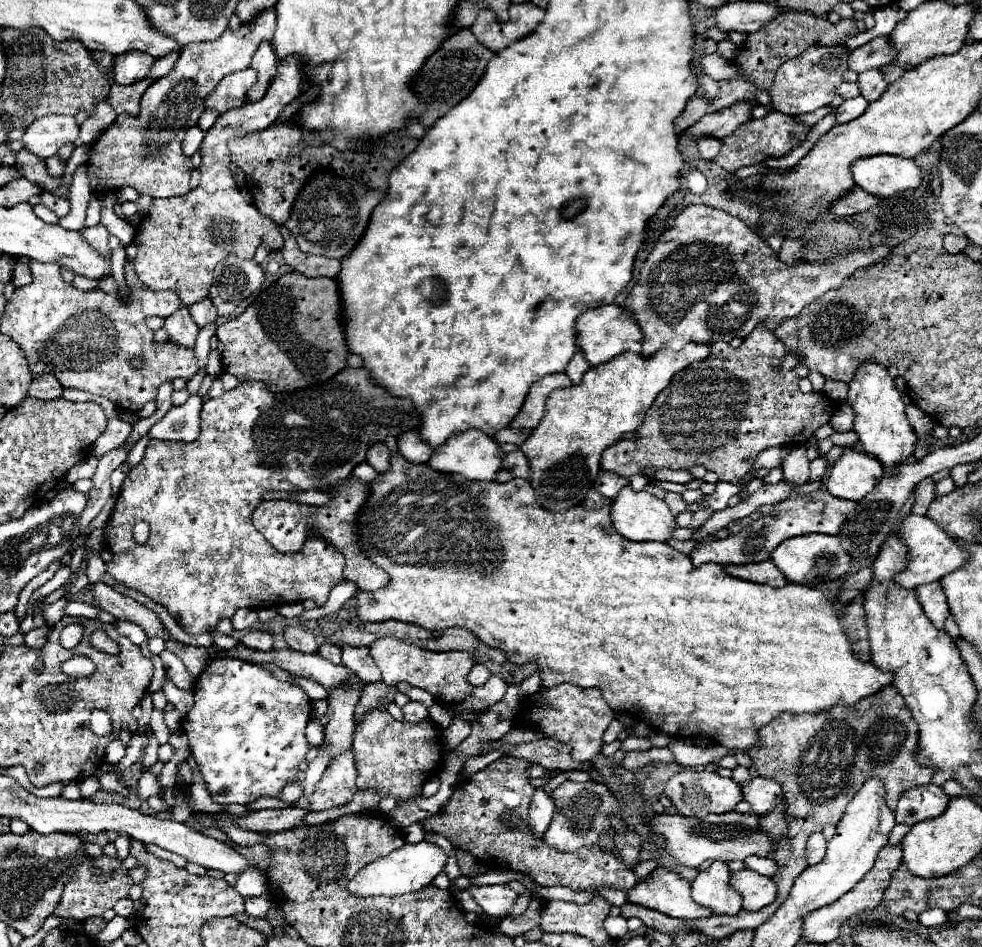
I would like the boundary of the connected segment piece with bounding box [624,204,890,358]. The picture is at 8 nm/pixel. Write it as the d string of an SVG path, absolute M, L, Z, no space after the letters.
M704 204L686 206L674 220L674 226L668 228L646 262L642 264L640 278L626 296L624 308L632 314L638 328L642 330L642 356L648 358L658 352L662 346L670 350L682 350L686 344L714 344L718 340L730 342L732 338L746 338L758 324L768 330L776 330L786 318L800 314L804 306L820 298L828 290L838 290L854 270L880 262L890 252L890 246L878 246L874 250L854 250L842 256L832 258L826 264L802 262L788 266L776 258L772 248L754 234L742 220L716 210Z

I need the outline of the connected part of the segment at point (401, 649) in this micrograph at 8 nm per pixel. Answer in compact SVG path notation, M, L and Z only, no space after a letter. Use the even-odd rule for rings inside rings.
M386 636L386 638L378 638L372 644L370 654L382 672L382 682L390 686L396 686L398 682L404 680L416 688L432 692L436 702L440 704L460 704L466 698L466 694L472 692L472 686L466 682L466 676L474 665L474 659L468 652L454 652L454 650L430 652L416 644L406 644L394 636Z

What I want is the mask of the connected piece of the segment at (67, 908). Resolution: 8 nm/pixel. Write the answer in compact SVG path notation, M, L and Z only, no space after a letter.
M88 856L86 862L82 862L78 866L78 872L64 886L62 900L56 906L54 914L76 918L78 922L84 922L86 918L92 918L92 916L100 916L102 912L110 910L120 898L126 898L132 884L134 882L128 878L128 870L122 868L120 858L110 858L110 856L94 858L94 856Z

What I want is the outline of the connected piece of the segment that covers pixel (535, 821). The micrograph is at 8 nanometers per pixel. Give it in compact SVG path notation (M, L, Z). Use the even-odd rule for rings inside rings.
M538 788L530 804L530 830L534 838L538 840L544 838L544 832L550 826L552 814L554 814L554 800L542 788Z

